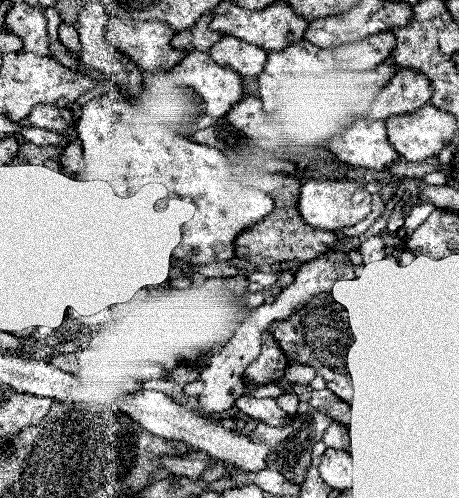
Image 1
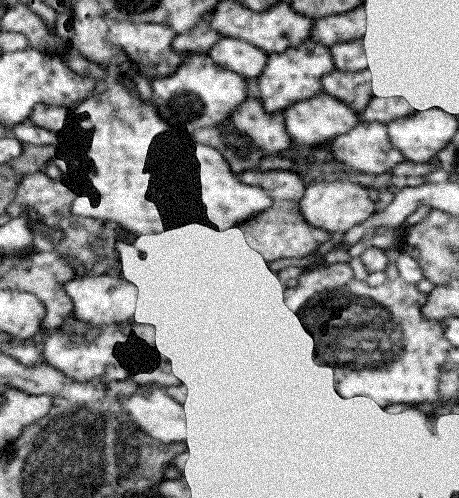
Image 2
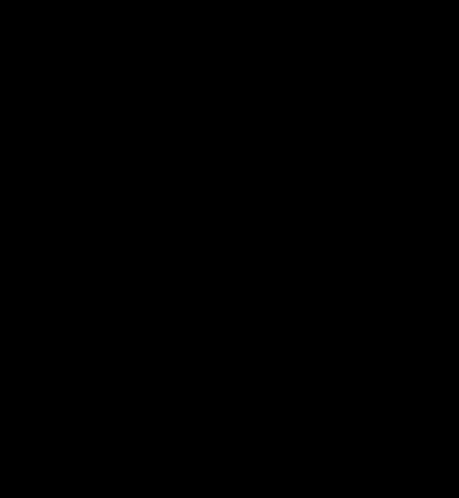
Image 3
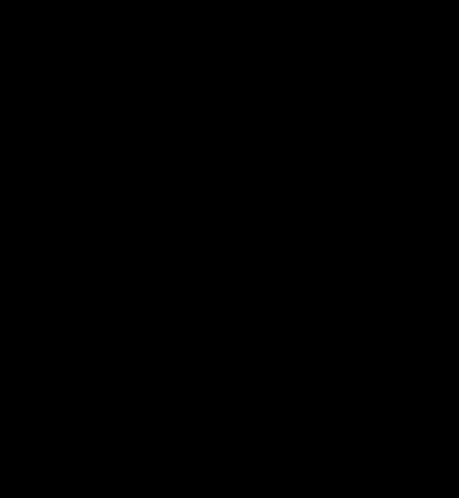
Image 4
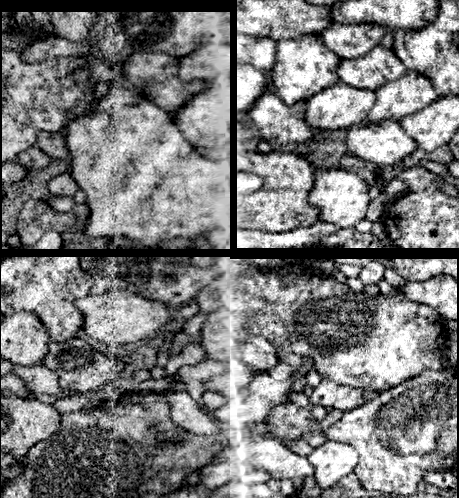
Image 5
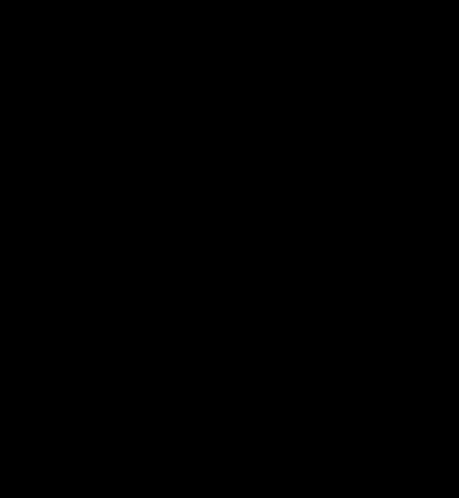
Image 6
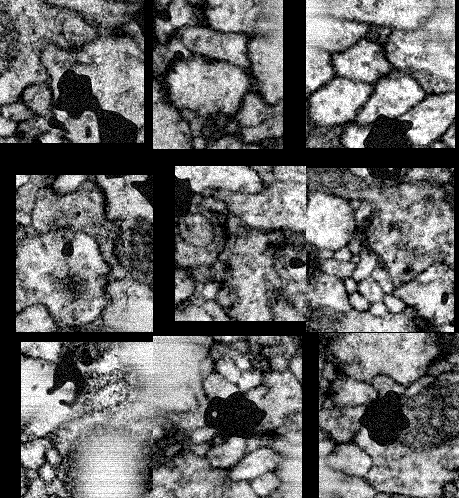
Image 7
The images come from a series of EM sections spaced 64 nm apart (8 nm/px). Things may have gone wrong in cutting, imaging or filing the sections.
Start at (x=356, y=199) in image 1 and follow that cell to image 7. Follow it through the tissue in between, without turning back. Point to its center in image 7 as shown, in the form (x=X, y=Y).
(x=328, y=222)

